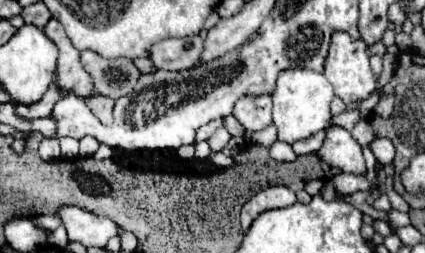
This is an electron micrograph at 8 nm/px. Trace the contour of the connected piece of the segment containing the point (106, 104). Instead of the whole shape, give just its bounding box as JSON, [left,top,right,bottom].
[84,96,114,124]

